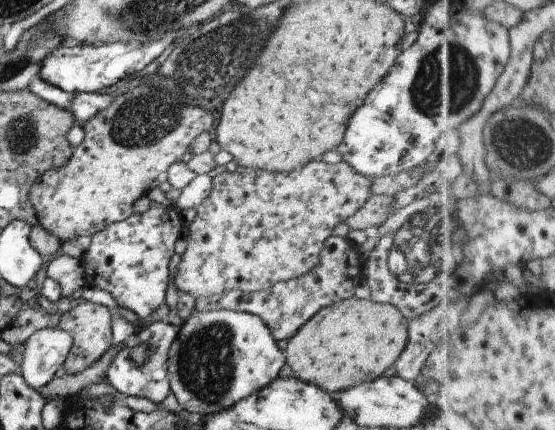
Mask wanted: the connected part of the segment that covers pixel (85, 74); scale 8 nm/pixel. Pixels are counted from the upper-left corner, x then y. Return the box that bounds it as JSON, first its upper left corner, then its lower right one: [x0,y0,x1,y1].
[38,32,176,93]

